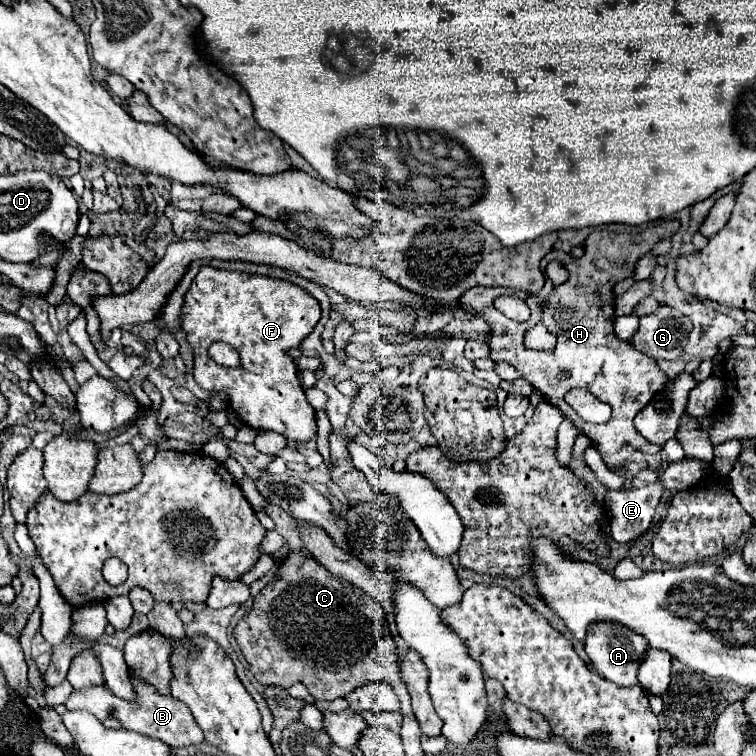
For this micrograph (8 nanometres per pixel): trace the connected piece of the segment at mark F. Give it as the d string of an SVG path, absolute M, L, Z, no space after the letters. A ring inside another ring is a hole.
M202 266L196 278L192 280L192 286L184 296L182 312L178 318L182 330L186 332L186 340L194 352L192 374L198 386L208 390L210 394L224 392L228 396L228 408L234 410L234 414L240 418L242 424L254 430L274 430L290 442L308 442L316 436L316 412L306 400L304 388L300 386L298 380L298 368L288 350L298 348L302 340L314 330L318 320L320 320L320 304L302 288L268 276L216 270L210 266ZM214 342L226 342L234 346L240 354L240 366L226 368L212 362L212 358L208 356L208 348Z

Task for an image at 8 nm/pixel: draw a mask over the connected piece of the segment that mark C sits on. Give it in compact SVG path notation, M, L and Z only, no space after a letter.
M290 552L272 582L264 586L264 590L256 596L252 610L236 624L234 638L250 664L250 672L264 686L290 688L296 682L302 682L308 692L316 700L336 700L350 694L354 688L382 680L392 686L396 696L402 702L402 714L412 714L410 694L406 684L400 678L398 664L398 648L392 640L386 616L376 600L358 588L346 584L332 572L328 572L322 564L318 564L308 552Z

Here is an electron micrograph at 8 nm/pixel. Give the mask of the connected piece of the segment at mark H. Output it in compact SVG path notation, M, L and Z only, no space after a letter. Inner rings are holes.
M658 220L650 222L644 228L624 226L624 224L610 224L600 226L598 230L592 230L592 234L586 238L584 254L580 258L574 258L572 254L566 254L562 250L552 250L548 256L544 256L540 268L546 270L546 264L550 260L560 260L568 272L568 282L554 286L552 280L546 280L544 288L536 294L526 292L512 292L506 288L470 288L464 292L464 296L458 300L460 308L464 312L474 312L476 316L482 316L488 320L492 332L490 332L490 348L492 348L492 360L496 362L508 362L512 364L522 378L526 378L548 404L560 408L560 412L574 422L574 426L590 438L590 442L596 446L596 450L606 454L616 454L624 444L634 446L642 452L654 452L660 450L654 444L648 444L644 436L634 428L632 420L634 416L650 402L650 398L664 388L668 378L664 372L656 366L656 362L642 352L638 352L632 344L624 344L622 340L616 340L616 334L612 332L612 318L614 318L614 286L630 278L634 274L636 262L652 250L656 242L662 238L670 238L680 230L678 220ZM502 294L514 294L522 298L530 308L530 318L526 322L514 322L506 318L502 312L494 308L494 300ZM536 324L544 324L548 332L556 336L556 346L552 350L530 350L524 346L524 332ZM558 370L568 370L568 378L560 378ZM570 388L584 388L590 390L596 398L602 402L608 402L612 406L612 418L606 424L588 424L582 418L576 416L576 412L564 402L564 394Z

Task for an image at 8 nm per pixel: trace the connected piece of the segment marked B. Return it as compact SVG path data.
M132 674L132 688L136 692L136 700L132 700L132 702L118 698L106 684L102 684L102 686L74 690L64 706L68 710L86 710L86 712L94 714L98 720L116 718L116 720L120 720L124 730L132 730L132 732L138 732L138 734L144 734L144 736L150 736L150 738L160 738L162 742L166 742L174 748L192 746L192 744L198 746L198 744L204 742L200 726L196 724L192 712L188 710L188 706L184 702L176 700L174 696L160 694L154 686L136 678L134 674Z

